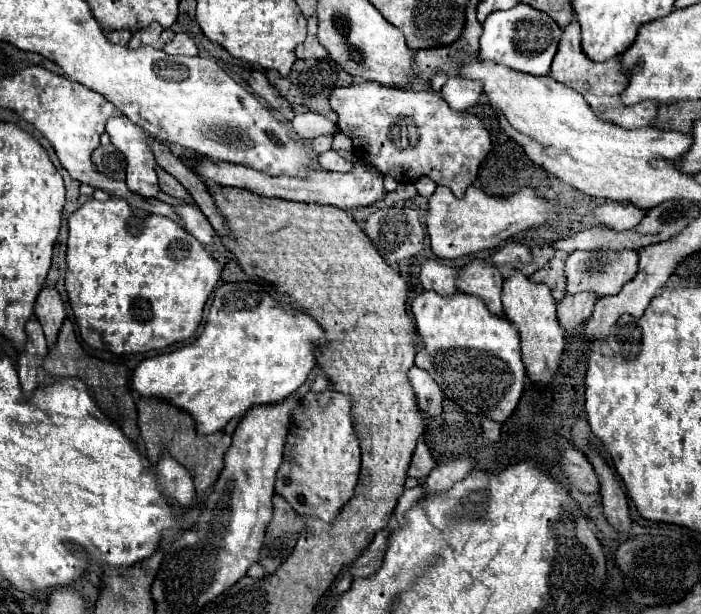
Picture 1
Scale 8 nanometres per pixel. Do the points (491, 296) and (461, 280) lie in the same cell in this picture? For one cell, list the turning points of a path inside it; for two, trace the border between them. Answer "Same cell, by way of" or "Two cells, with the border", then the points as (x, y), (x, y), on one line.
Same cell, by way of (475, 288)

